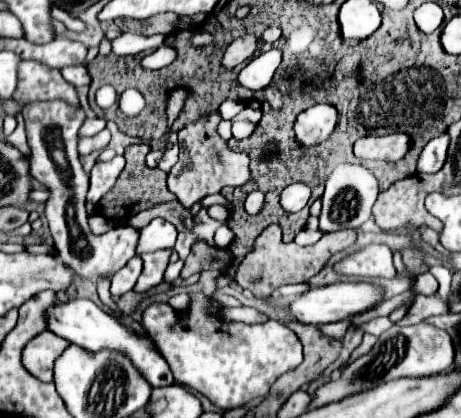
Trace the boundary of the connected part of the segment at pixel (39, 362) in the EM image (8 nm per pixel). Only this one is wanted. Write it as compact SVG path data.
M51 331L39 333L29 345L23 349L23 365L37 379L49 383L53 381L53 363L61 353L69 347L69 341L57 337Z

